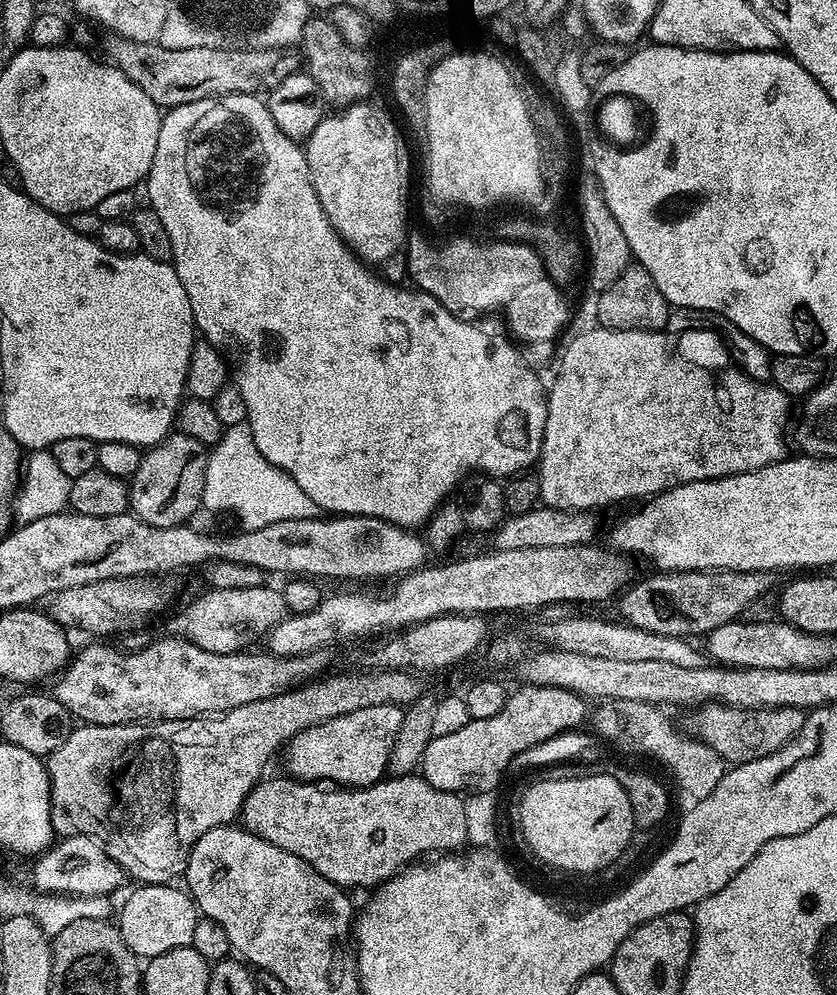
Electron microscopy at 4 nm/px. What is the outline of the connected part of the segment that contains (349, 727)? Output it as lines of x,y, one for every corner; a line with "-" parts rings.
383,704
366,706
366,710
354,710
318,726
310,726
286,745
287,775
301,782
331,782
345,788
369,788
385,779
390,750
398,738
403,717
401,705

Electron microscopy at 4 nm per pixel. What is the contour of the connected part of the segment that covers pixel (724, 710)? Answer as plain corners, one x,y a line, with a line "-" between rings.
709,702
691,713
691,731
709,744
725,762
735,766
754,758
766,758
779,748
785,748
800,735
805,715
802,708
731,708
728,704

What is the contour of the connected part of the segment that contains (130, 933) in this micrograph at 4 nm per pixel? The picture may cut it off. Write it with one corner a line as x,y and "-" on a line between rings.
140,884
124,900
124,905
119,905
118,927
126,946
138,958
151,958
158,954
166,954
175,948
187,948
194,938
194,926
198,919
198,909
183,887
176,888
172,884

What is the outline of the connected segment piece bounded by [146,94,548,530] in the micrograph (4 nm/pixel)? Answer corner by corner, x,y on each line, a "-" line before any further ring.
219,96
167,109
160,121
158,150
154,150
154,162
146,177
146,191
151,208
162,218
166,234
170,234
170,263
176,267
178,278
182,278
182,286
186,286
199,335
227,354
234,383
242,390
246,402
246,422
252,431
254,446
258,446
266,462
290,474
325,513
373,516
416,530
427,525
437,508
451,497
448,496
451,492
453,495
459,489
469,474
477,472
493,478
511,478
539,461
548,397
546,384
524,361
525,353
503,335
487,332
469,320
458,319
430,294
412,286
391,284
375,267
361,260
336,233
330,218
326,218
326,210
322,210
322,202
318,202
314,190
305,149
278,128
260,96

